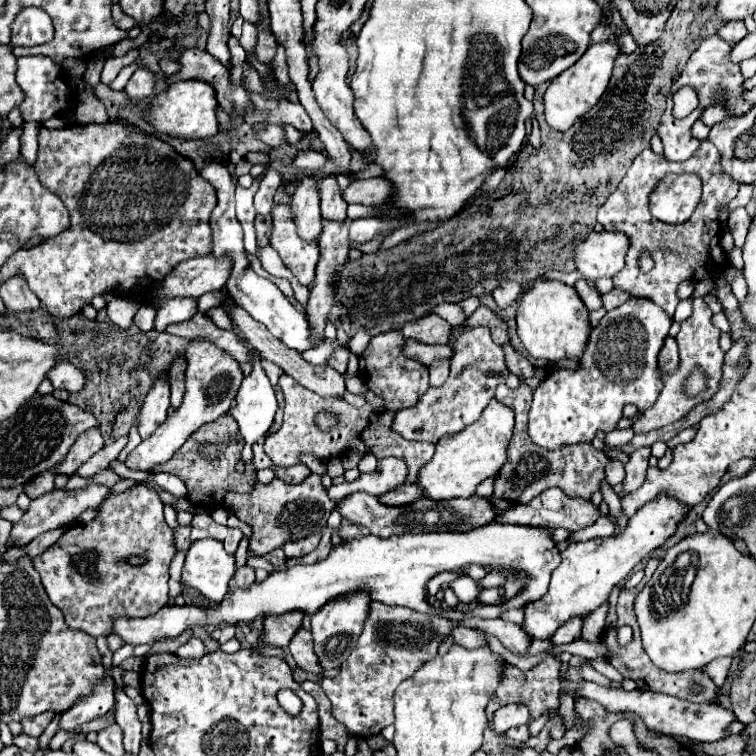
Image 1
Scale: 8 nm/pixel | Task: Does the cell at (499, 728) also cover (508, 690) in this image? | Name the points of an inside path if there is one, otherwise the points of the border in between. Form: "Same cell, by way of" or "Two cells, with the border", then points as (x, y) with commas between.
Two cells, with the border (490, 722), (494, 712), (508, 704), (526, 705), (530, 711), (531, 719)

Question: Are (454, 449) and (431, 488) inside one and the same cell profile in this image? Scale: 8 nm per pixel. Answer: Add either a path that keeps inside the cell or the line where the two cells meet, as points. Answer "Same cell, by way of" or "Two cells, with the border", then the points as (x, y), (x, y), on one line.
Same cell, by way of (446, 469)

